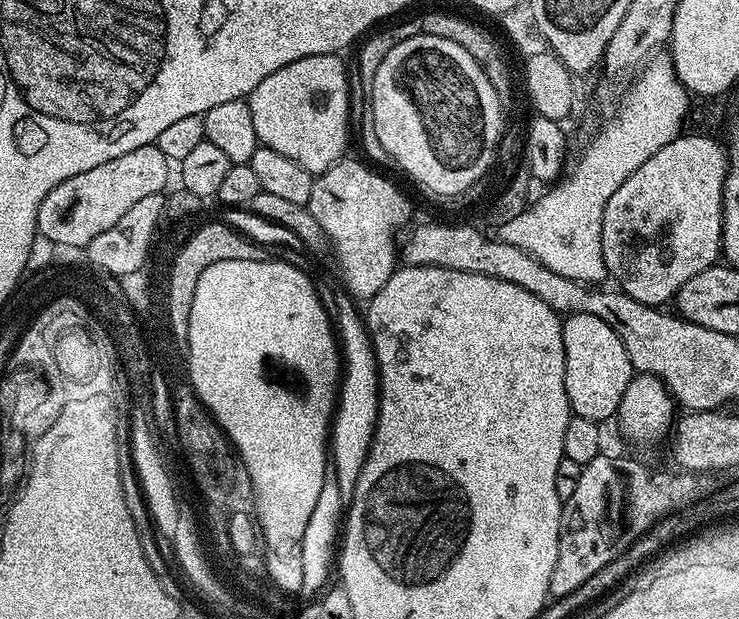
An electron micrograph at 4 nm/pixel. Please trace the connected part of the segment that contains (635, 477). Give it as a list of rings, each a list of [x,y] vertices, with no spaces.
[[[601,454],[582,467],[578,487],[560,509],[558,562],[550,574],[549,597],[559,598],[578,590],[590,574],[598,574],[663,516],[685,508],[697,499],[697,477],[691,472],[648,472],[644,464],[624,456]]]

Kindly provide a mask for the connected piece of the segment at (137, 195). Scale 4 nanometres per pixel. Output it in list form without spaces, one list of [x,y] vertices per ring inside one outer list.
[[[155,144],[138,146],[138,150],[130,150],[130,154],[122,154],[118,158],[110,158],[110,162],[102,162],[102,166],[94,166],[94,170],[85,170],[83,174],[74,174],[74,178],[66,178],[66,182],[58,182],[54,190],[42,198],[42,206],[38,206],[36,231],[39,235],[50,238],[61,249],[87,249],[88,243],[102,230],[110,230],[130,206],[136,205],[149,194],[161,194],[169,187],[168,168],[170,162],[158,150]]]

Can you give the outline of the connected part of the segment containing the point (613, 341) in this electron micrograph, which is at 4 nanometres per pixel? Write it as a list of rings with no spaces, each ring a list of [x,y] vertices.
[[[573,312],[563,317],[562,323],[564,381],[568,405],[575,415],[582,418],[597,422],[611,421],[622,402],[622,394],[626,394],[626,386],[630,386],[634,375],[626,346],[622,346],[622,338],[618,338],[618,334],[614,334],[614,330],[606,326],[602,318],[594,318],[594,314]]]

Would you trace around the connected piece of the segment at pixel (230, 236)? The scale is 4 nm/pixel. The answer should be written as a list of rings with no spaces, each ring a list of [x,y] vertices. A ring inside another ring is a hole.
[[[204,224],[184,245],[172,256],[176,261],[175,275],[172,277],[171,310],[172,320],[176,320],[176,336],[180,340],[188,340],[190,326],[190,302],[194,302],[194,286],[198,286],[198,278],[202,278],[202,270],[206,266],[214,266],[214,262],[230,262],[231,260],[271,260],[273,257],[267,250],[267,243],[247,240],[240,232],[235,232],[228,224]]]

